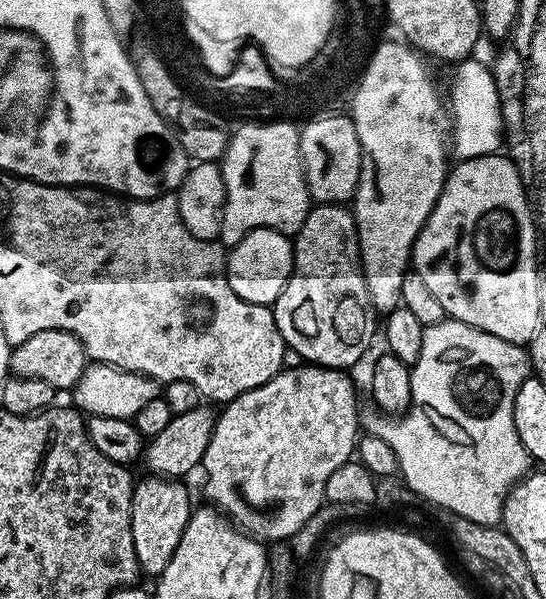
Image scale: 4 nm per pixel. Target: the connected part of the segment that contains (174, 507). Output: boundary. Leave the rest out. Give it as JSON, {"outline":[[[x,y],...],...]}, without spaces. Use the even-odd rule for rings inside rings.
{"outline":[[[145,475],[133,486],[131,536],[135,539],[135,555],[142,574],[150,573],[153,579],[160,577],[167,563],[171,563],[171,555],[175,555],[175,547],[179,547],[183,527],[187,527],[189,522],[189,493],[181,485],[184,484],[177,479]]]}

